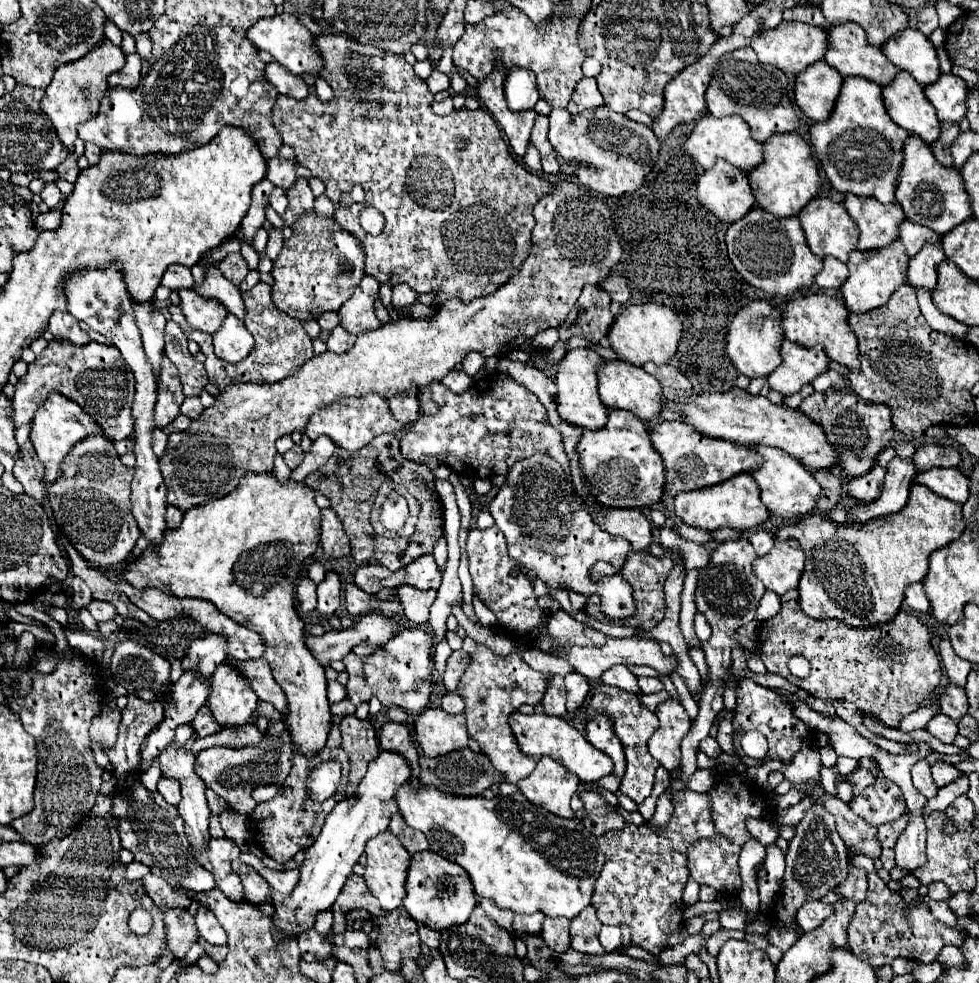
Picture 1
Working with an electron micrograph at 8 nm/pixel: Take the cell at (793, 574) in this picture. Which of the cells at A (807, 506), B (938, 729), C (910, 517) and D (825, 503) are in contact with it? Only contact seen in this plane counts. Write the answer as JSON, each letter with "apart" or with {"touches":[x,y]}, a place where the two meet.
{"A":"apart","B":"apart","C":{"touches":[803,553]},"D":"apart"}

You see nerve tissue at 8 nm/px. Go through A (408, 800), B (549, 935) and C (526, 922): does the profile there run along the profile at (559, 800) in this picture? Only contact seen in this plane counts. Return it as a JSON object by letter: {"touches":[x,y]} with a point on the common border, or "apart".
{"A":{"touches":[543,807]},"B":"apart","C":"apart"}

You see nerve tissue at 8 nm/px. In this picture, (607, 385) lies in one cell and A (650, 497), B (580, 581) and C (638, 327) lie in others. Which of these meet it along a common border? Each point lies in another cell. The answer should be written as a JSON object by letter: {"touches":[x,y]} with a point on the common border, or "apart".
{"A":{"touches":[629,411]},"B":"apart","C":{"touches":[631,363]}}

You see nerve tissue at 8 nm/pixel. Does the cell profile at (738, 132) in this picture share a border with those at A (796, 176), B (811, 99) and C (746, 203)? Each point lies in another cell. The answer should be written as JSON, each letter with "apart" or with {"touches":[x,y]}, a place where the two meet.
{"A":{"touches":[760,161]},"B":"apart","C":{"touches":[726,162]}}

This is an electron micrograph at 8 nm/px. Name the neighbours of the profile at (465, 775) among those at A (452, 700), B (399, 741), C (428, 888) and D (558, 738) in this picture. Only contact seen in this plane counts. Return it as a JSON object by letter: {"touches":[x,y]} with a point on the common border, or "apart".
{"A":"apart","B":{"touches":[419,769]},"C":"apart","D":"apart"}

